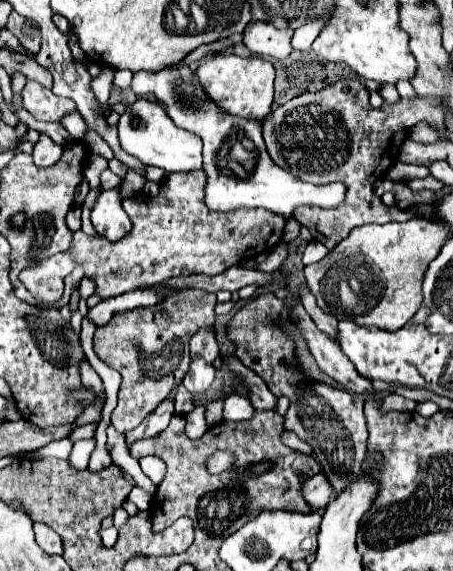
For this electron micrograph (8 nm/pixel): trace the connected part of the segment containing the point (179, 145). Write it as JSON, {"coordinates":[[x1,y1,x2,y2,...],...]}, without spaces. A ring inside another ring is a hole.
{"coordinates":[[137,100,127,106,127,110,121,114,117,132,121,146,143,164,159,166,167,172,189,172,201,168,201,140,195,134,177,128,157,102]]}

